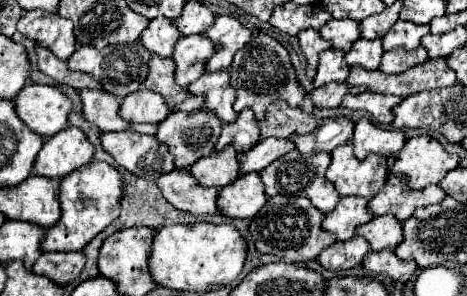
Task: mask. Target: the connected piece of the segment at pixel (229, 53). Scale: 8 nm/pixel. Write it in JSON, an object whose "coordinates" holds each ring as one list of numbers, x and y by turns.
{"coordinates":[[217,16,215,24,205,32,215,44,215,54,207,62,209,72,227,70,233,62,233,56,237,50,241,50,251,40,251,30,245,28,237,18,233,16]]}

